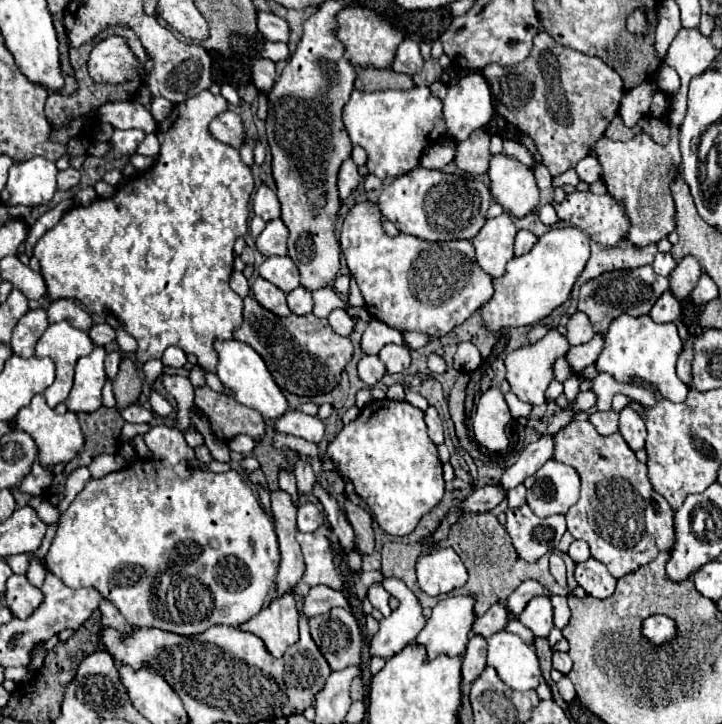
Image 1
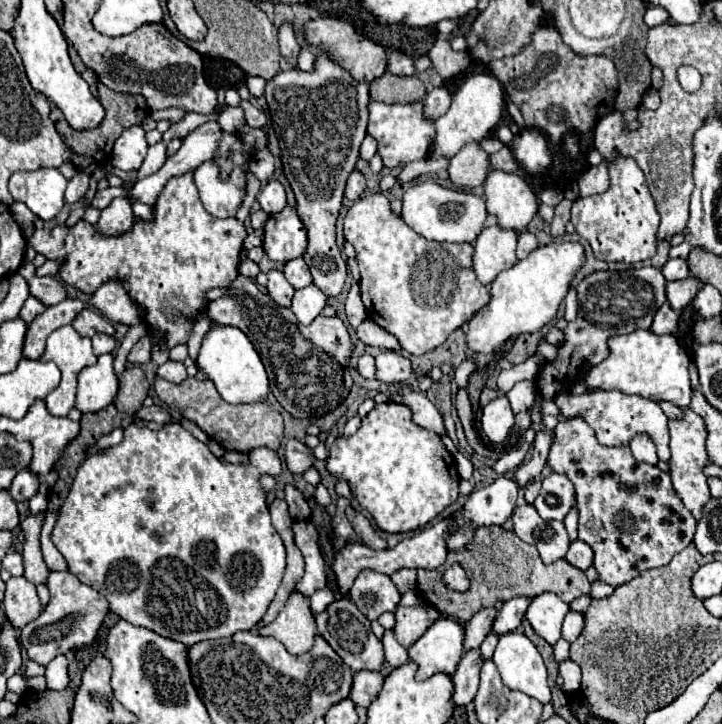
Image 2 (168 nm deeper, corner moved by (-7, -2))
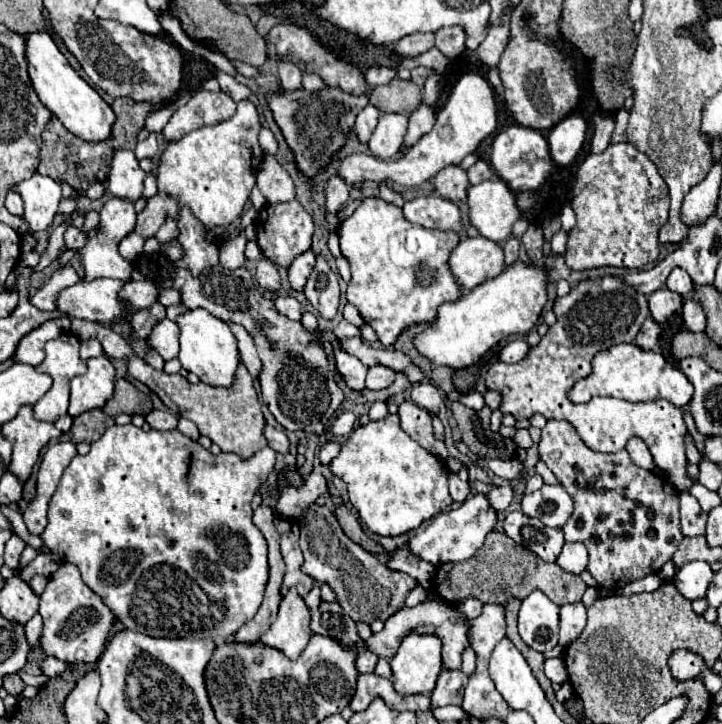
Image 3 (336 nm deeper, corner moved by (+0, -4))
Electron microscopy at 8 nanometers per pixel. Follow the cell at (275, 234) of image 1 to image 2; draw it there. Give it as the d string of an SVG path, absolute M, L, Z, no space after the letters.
M286 206L282 212L272 214L264 226L264 244L270 260L288 262L304 254L306 250L306 228L298 220L294 208Z

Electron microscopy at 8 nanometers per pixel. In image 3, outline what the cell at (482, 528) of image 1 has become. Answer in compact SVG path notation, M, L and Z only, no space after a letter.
M491 530L483 548L479 548L469 560L463 562L447 562L439 566L435 578L435 592L447 600L449 604L459 604L465 598L477 598L481 602L505 604L511 596L523 600L533 590L541 590L549 596L557 606L579 602L587 584L577 576L561 570L557 564L549 564L541 560L531 550L515 544L507 534Z

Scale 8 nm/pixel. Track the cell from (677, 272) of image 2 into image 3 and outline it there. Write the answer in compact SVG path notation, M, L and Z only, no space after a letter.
M675 268L671 270L669 278L667 278L667 288L681 294L681 296L689 296L689 292L693 290L693 282L691 282L691 276L681 270L681 268Z

